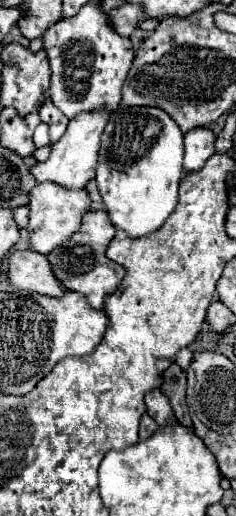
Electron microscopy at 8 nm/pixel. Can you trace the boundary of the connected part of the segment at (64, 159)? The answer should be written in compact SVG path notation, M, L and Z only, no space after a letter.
M83 112L81 116L73 118L67 126L67 132L51 146L51 156L45 162L37 162L31 168L31 174L35 176L37 182L53 182L59 184L61 188L67 190L81 190L87 186L89 180L93 180L93 172L97 166L97 156L99 156L99 142L101 142L101 132L107 124L109 114L107 112Z

